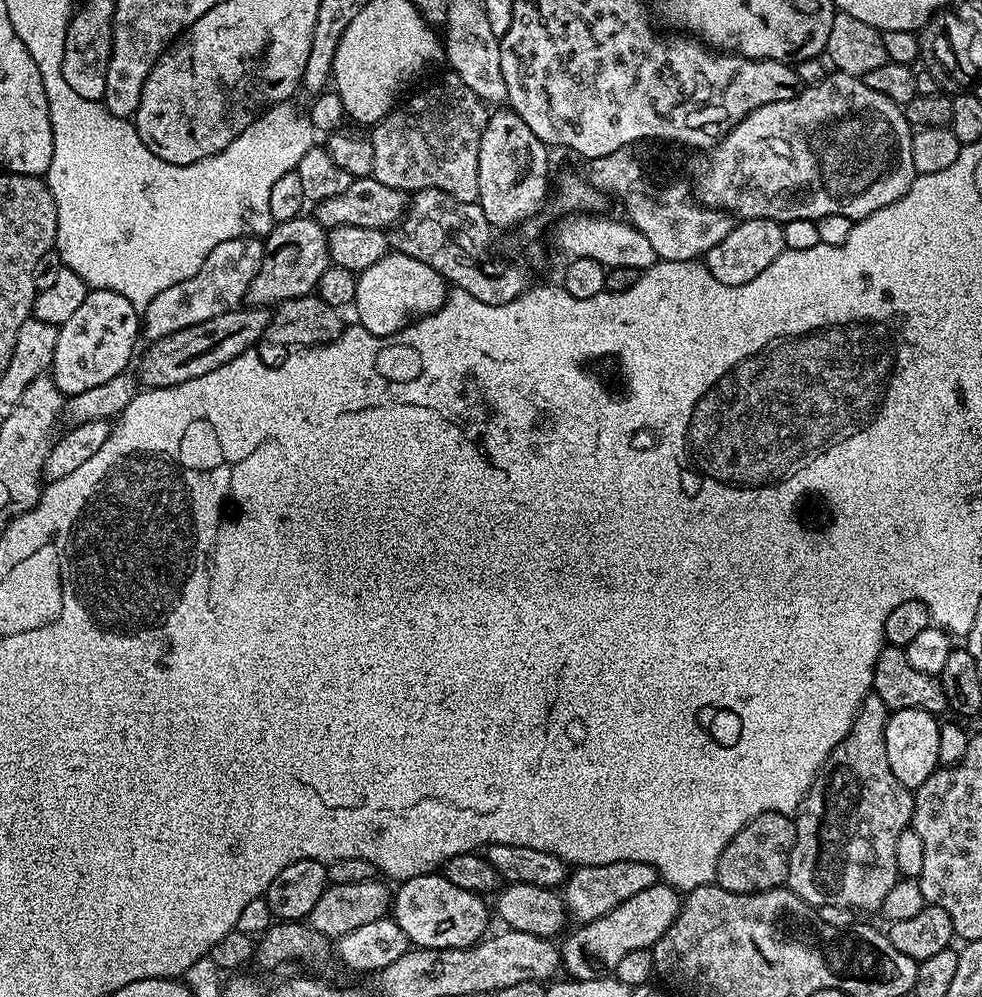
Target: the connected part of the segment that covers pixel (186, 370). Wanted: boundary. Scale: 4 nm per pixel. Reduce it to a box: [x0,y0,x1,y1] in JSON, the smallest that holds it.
[139,306,269,388]

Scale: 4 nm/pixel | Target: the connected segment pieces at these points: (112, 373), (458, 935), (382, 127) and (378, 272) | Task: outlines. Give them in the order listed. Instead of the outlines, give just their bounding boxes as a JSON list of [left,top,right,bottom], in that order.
[[50,290,142,397],[390,874,490,948],[370,74,490,203],[354,250,449,336]]

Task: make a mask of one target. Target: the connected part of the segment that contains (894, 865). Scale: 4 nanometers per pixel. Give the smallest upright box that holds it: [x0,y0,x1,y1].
[787,694,914,913]

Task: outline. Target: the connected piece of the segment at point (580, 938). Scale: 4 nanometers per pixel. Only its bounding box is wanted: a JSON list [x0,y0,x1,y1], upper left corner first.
[559,882,682,980]

